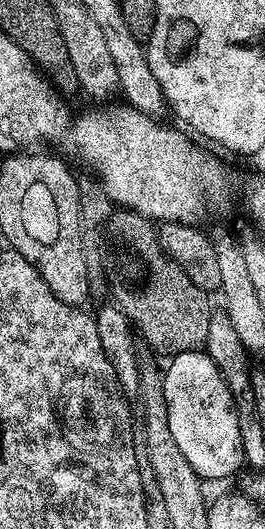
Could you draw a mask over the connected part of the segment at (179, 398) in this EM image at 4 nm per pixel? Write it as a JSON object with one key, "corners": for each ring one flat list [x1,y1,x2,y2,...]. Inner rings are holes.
{"corners":[[204,350,183,352,171,357,167,364,168,369,165,367,162,372,166,414,170,418,170,434,174,434,174,442,178,442,178,450,182,450,186,462,190,462,190,466,194,466,201,481,224,480,227,476,232,475,235,477,241,471,240,464,245,463,244,447,240,445,236,401,232,399,232,392,228,389,228,383,224,381,224,376,218,370,218,366]]}

